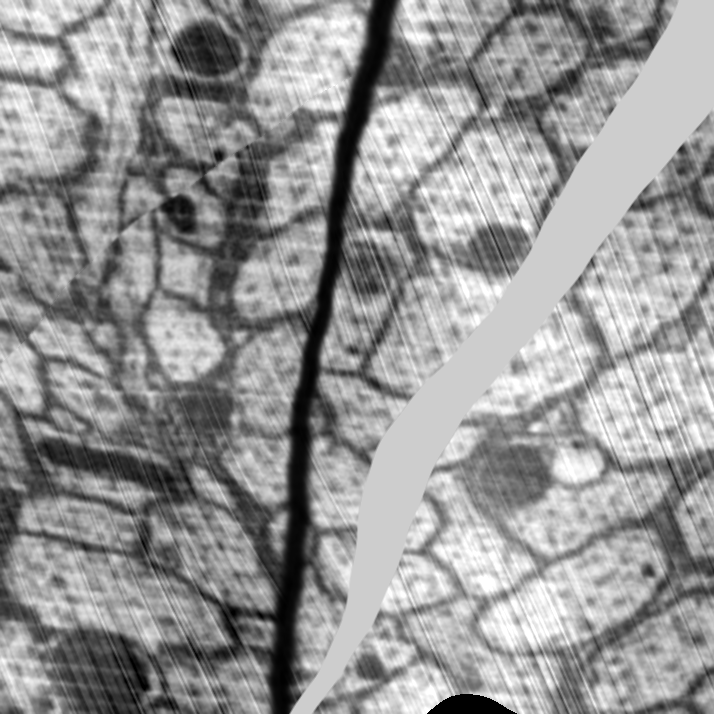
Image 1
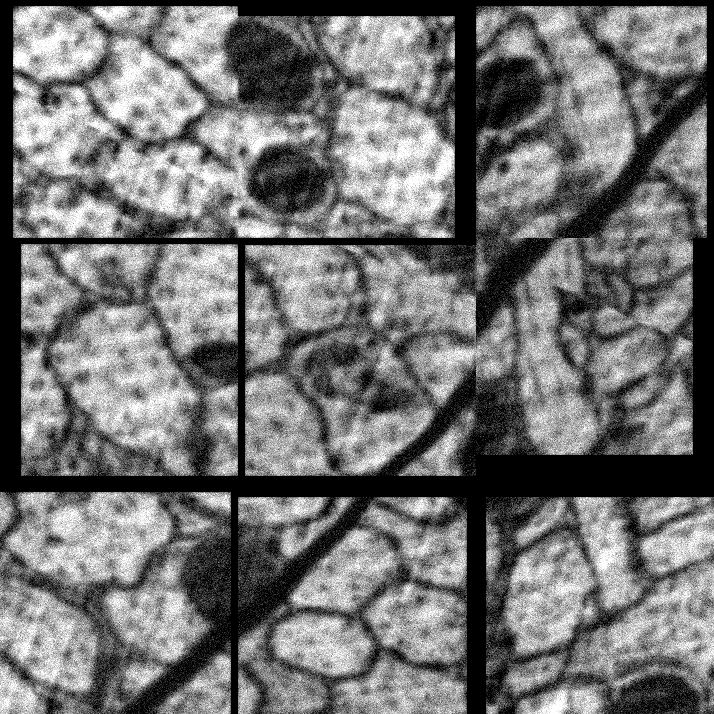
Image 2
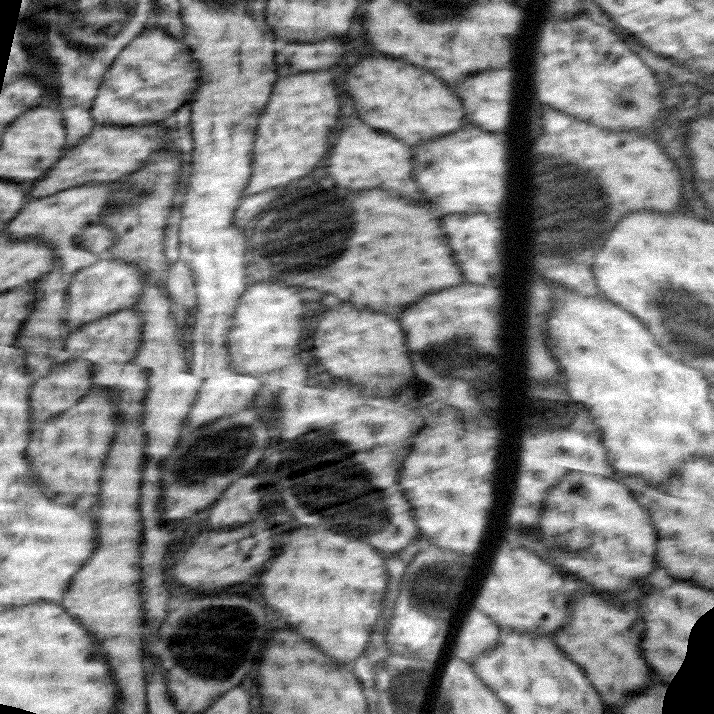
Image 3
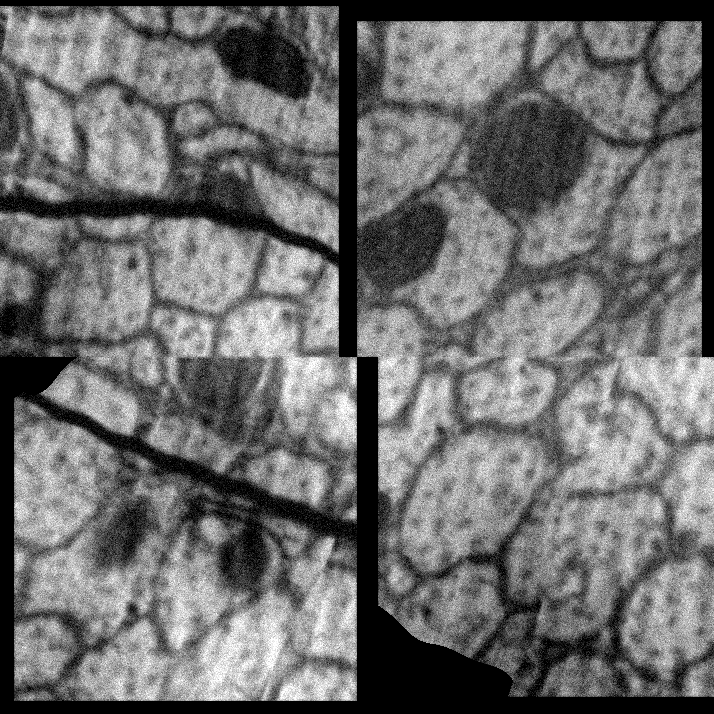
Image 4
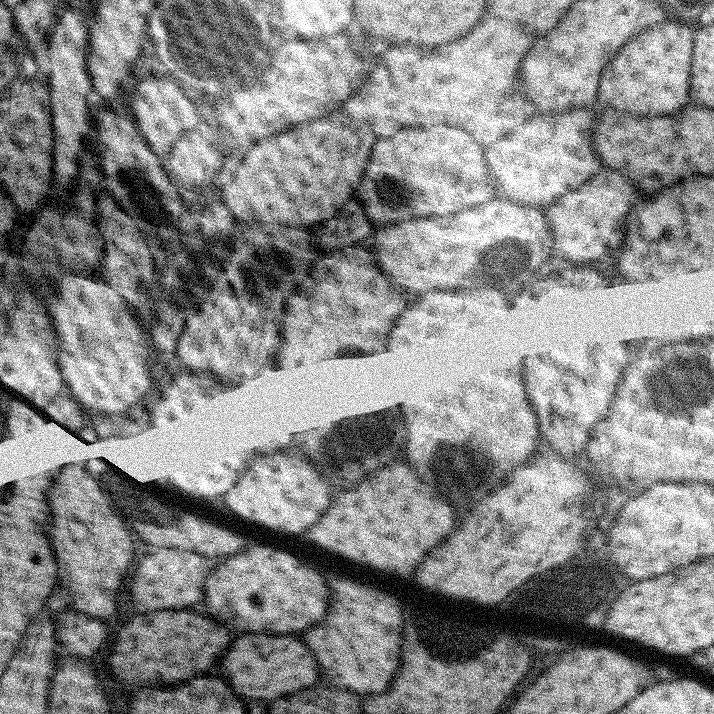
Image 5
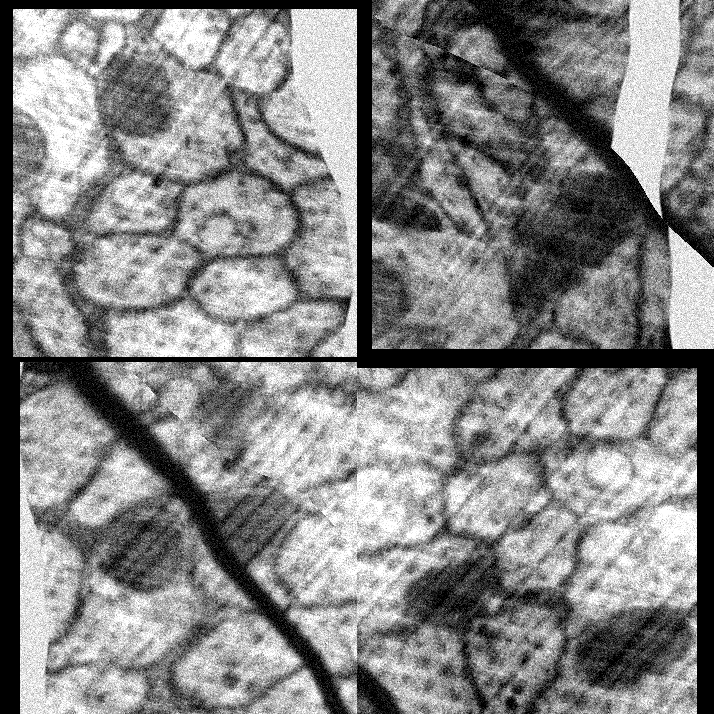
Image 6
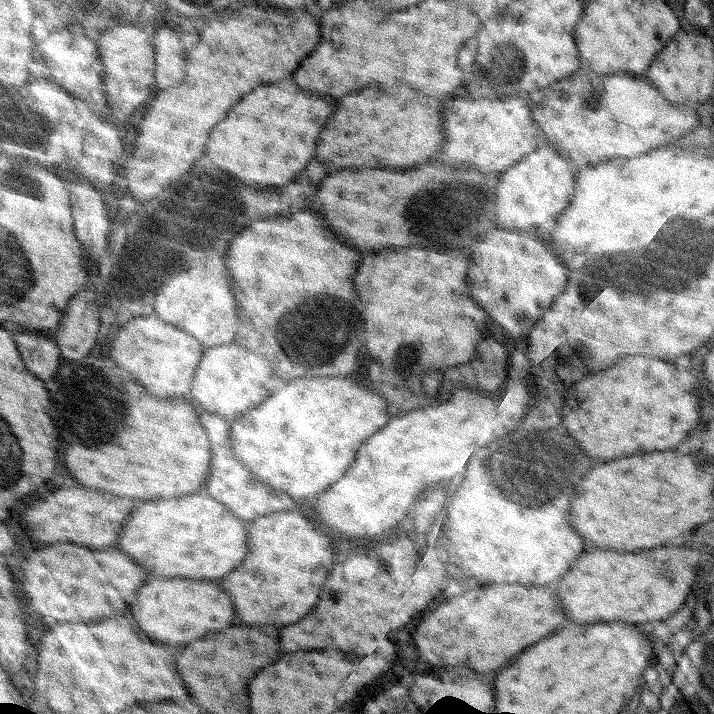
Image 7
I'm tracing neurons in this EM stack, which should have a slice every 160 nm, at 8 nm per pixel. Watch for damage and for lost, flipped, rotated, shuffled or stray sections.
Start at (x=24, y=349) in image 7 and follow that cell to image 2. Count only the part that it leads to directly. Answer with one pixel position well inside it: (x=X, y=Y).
(x=575, y=345)

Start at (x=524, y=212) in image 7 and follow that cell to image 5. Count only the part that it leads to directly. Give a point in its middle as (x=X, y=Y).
(x=586, y=227)

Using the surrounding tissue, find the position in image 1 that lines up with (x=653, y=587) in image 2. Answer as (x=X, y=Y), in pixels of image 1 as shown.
(x=77, y=545)

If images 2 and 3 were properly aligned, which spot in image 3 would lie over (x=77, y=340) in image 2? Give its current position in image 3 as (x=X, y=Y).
(x=712, y=473)

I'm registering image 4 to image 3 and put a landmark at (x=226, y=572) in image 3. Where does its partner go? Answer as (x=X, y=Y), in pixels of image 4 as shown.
(x=284, y=410)

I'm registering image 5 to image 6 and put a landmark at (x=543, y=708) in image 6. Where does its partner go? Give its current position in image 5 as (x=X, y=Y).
(x=580, y=446)

